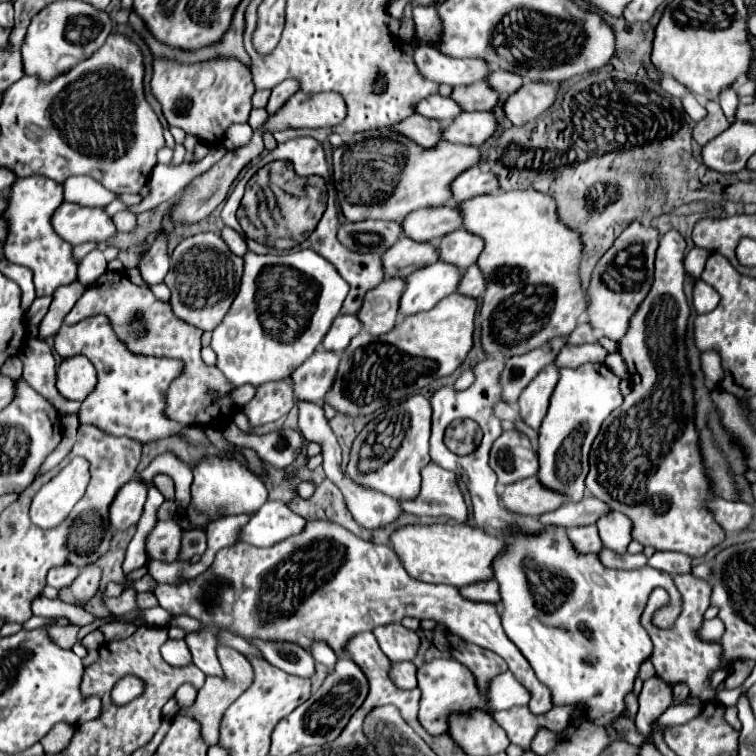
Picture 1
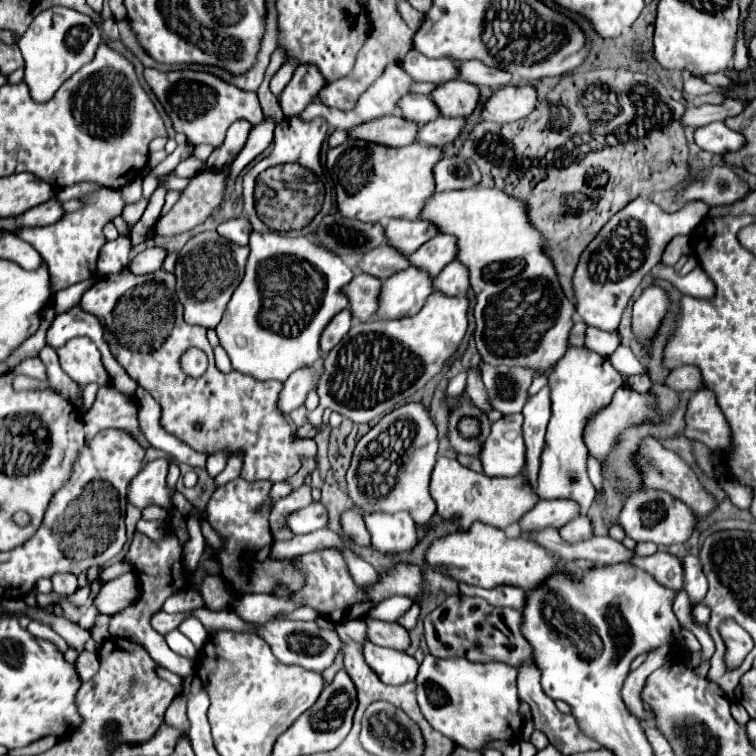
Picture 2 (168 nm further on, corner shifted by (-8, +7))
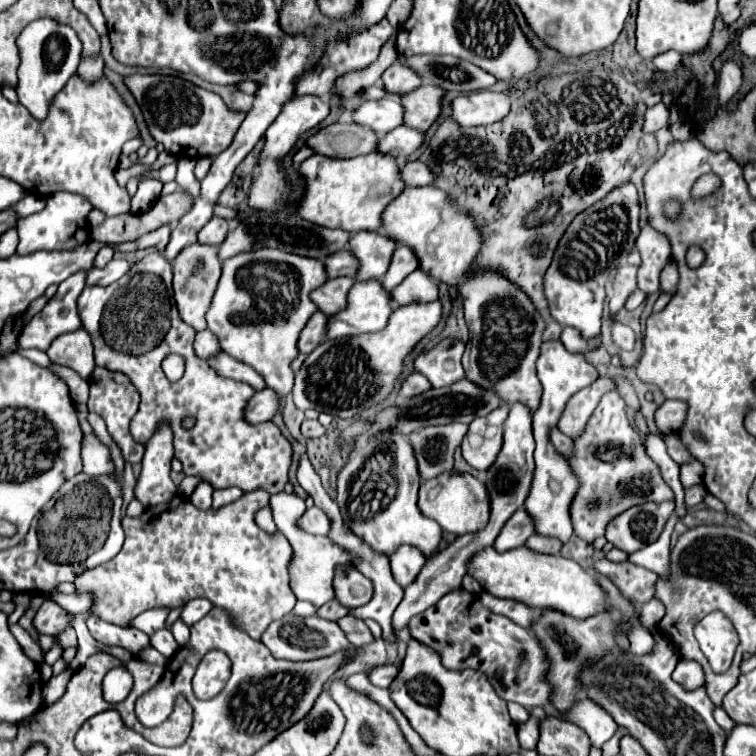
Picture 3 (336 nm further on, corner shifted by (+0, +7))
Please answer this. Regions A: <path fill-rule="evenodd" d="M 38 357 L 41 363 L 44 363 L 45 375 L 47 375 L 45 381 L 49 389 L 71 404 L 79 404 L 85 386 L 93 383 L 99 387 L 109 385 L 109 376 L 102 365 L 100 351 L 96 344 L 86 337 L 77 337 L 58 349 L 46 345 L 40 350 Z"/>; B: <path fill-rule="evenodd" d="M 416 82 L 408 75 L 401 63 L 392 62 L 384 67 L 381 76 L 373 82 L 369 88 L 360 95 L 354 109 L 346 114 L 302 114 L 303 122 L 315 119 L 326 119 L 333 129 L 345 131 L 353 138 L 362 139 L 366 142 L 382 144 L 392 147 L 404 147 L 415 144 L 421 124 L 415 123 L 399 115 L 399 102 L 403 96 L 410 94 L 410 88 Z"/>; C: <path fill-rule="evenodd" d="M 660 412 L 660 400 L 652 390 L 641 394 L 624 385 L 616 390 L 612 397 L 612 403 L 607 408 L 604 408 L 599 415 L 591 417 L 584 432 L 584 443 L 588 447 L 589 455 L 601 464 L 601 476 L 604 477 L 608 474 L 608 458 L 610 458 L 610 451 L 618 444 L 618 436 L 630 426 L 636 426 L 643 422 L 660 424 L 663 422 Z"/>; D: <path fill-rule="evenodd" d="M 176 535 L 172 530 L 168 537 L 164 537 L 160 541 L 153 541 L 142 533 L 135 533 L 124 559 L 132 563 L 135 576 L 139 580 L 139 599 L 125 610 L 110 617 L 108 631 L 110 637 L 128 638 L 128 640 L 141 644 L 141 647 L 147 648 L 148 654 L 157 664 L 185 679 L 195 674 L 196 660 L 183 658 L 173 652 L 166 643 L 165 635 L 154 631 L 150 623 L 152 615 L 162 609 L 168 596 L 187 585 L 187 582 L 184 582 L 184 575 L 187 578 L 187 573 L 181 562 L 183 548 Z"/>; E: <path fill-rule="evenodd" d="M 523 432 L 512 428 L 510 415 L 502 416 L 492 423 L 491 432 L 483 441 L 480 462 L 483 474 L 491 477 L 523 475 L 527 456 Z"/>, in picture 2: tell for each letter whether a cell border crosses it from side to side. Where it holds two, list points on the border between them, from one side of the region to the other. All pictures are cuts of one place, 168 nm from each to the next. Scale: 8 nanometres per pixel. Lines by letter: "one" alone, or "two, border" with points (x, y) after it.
A: two, border (56, 349), (59, 364), (63, 371), (81, 389)
B: two, border (397, 114), (376, 117), (353, 127), (347, 133)
C: one
D: one
E: one

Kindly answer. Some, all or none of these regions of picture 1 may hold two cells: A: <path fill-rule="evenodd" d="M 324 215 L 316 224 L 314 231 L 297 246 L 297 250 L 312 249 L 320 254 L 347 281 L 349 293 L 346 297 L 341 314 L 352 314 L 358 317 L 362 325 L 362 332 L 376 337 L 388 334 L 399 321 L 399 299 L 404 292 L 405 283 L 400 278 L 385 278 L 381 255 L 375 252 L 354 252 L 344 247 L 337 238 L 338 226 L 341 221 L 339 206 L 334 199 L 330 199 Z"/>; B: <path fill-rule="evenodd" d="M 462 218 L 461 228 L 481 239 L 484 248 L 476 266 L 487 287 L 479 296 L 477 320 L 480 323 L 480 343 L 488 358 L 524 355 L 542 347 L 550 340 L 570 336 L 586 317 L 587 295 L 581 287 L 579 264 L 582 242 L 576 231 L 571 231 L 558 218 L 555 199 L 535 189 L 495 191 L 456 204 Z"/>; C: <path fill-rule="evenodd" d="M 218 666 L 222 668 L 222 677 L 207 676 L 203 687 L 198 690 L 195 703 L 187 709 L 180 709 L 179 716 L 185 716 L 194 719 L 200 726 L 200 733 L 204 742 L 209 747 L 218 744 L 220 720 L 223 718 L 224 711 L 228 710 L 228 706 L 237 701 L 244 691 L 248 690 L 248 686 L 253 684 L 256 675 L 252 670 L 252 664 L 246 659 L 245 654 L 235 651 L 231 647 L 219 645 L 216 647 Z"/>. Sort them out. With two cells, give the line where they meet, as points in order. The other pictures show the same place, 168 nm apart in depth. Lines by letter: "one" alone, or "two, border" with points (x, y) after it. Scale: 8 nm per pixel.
A: two, border (384, 277), (382, 281), (373, 286), (363, 296), (357, 313)
B: one
C: one

